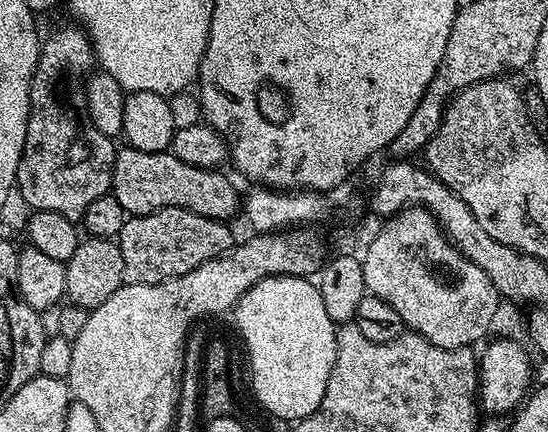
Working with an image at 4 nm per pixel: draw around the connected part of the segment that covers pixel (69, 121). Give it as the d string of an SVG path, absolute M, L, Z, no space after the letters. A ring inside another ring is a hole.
M69 23L66 29L57 29L49 38L41 41L41 54L37 60L37 66L33 72L33 78L29 84L29 122L27 123L27 139L23 143L23 155L19 159L19 171L17 172L16 192L21 192L21 197L30 206L30 210L46 209L47 211L55 211L59 215L63 215L68 221L74 223L80 222L85 216L87 207L91 207L91 203L95 203L95 199L106 196L110 192L113 183L113 164L117 158L115 152L114 138L103 135L103 131L99 131L90 123L87 116L87 89L83 84L83 79L88 78L91 70L94 68L95 58L93 56L93 42L84 28L78 27L76 24Z

